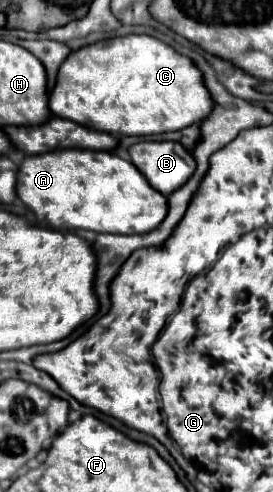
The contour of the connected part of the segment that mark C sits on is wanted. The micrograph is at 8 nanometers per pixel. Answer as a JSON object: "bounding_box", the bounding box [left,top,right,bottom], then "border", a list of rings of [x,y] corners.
{"bounding_box":[49,34,213,136],"border":[[[131,34],[101,40],[71,52],[61,64],[57,84],[49,96],[49,108],[55,116],[113,136],[149,136],[183,130],[191,124],[203,122],[213,110],[213,98],[205,86],[205,78],[201,78],[201,70],[197,70],[197,64],[191,58],[181,56],[153,36]]]}

